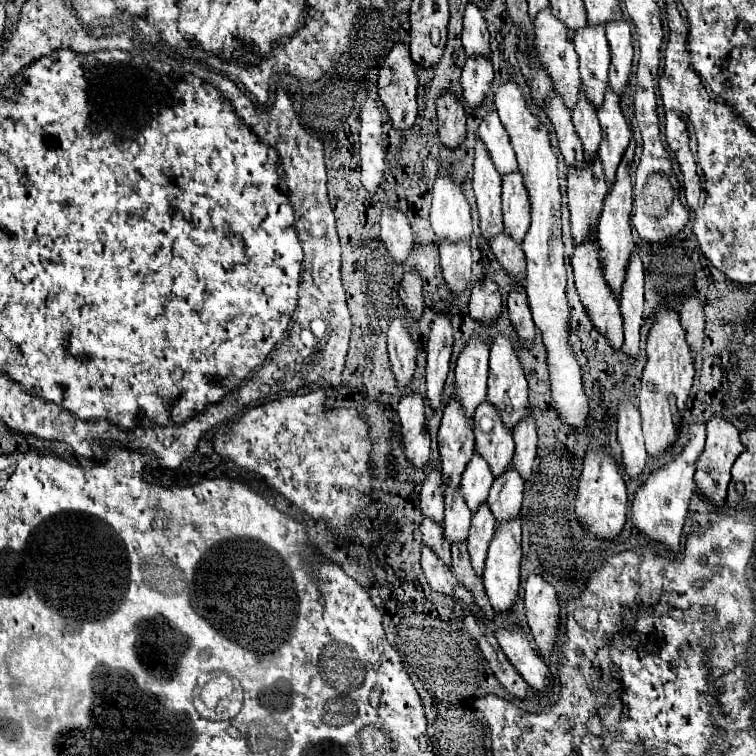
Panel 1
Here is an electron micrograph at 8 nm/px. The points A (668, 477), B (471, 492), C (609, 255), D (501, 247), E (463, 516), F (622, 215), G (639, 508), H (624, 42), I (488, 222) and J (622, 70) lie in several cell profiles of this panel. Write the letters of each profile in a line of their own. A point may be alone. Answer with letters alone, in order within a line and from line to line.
A G
B
C F
D
E
H J
I

